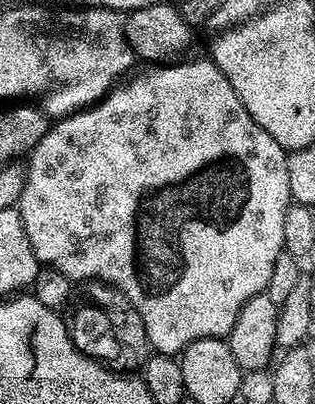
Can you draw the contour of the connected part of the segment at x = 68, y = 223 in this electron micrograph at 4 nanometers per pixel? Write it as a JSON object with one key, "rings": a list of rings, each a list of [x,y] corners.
{"rings":[[[210,61],[191,62],[155,65],[147,69],[151,71],[132,74],[122,85],[108,91],[95,106],[60,118],[56,122],[59,124],[56,127],[54,124],[47,131],[26,160],[23,193],[17,204],[29,243],[33,245],[33,253],[43,267],[57,269],[72,281],[83,279],[107,283],[125,293],[133,309],[141,313],[141,321],[145,321],[145,333],[152,348],[158,354],[172,357],[178,356],[198,339],[217,339],[230,335],[246,303],[255,295],[266,292],[273,277],[275,262],[284,254],[285,213],[293,203],[289,193],[288,152],[277,145],[277,141],[273,141],[273,137],[269,137],[269,133],[265,133],[265,129],[261,129],[253,117],[249,117],[245,105],[237,93],[233,93],[233,85],[229,85],[225,73],[221,73],[219,67]]]}

